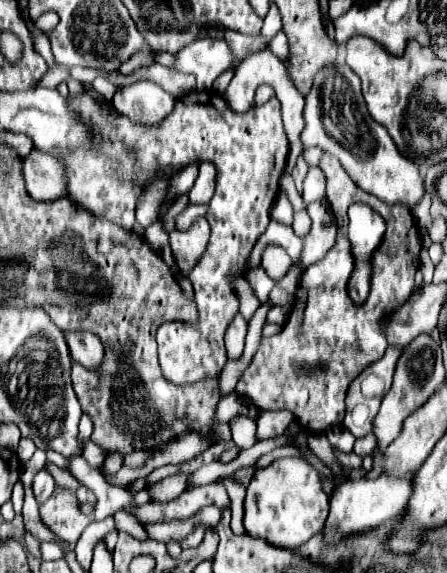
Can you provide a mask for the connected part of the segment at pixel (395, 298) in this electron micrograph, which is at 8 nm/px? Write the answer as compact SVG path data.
M328 152L322 157L322 171L328 179L326 199L338 225L346 223L346 211L352 203L366 203L384 217L384 245L376 247L376 265L370 275L370 297L362 305L350 301L348 279L356 267L356 259L350 249L336 245L336 249L330 249L320 263L302 273L296 305L292 307L286 325L280 333L262 337L250 367L238 381L238 393L242 397L250 399L260 409L292 411L298 425L312 433L320 433L330 425L344 421L346 391L350 383L364 367L380 359L386 351L388 317L412 295L422 249L418 225L406 207L388 207L378 197L362 191L346 175L338 159Z

